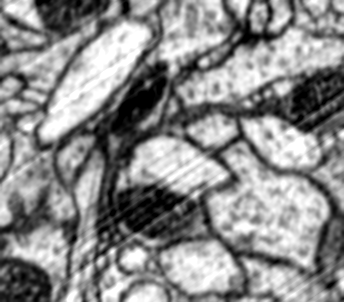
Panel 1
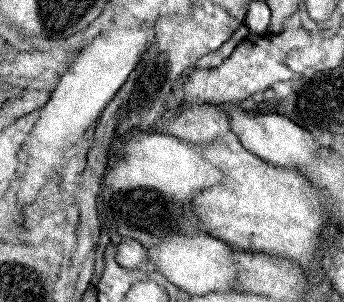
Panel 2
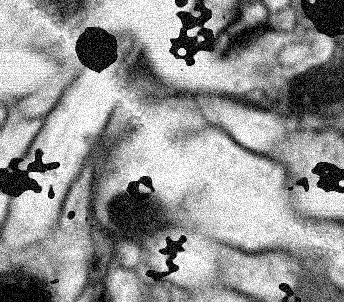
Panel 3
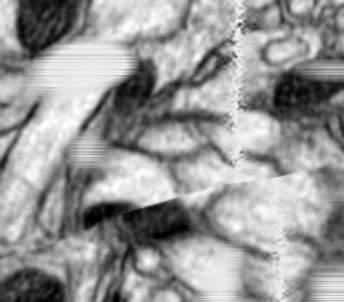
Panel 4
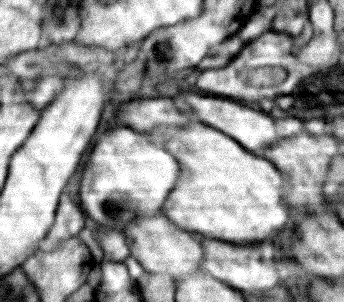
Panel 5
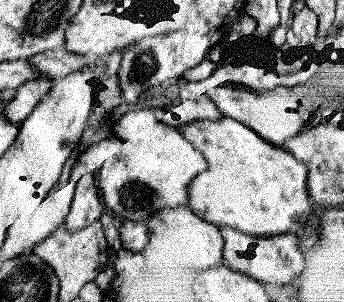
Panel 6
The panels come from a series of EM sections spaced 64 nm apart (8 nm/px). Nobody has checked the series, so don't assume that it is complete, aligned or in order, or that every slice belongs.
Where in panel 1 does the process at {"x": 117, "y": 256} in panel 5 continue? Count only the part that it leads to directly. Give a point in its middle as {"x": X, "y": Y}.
{"x": 133, "y": 257}

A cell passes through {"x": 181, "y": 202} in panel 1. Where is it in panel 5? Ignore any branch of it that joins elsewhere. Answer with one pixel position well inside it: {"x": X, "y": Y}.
{"x": 126, "y": 177}

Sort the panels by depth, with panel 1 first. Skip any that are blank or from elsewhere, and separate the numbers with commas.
1, 2, 4, 3, 6, 5

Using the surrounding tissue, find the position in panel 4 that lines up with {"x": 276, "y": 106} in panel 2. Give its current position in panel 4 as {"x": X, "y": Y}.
{"x": 253, "y": 99}

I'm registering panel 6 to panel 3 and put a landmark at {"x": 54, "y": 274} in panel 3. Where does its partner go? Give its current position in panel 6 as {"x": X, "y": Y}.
{"x": 64, "y": 259}

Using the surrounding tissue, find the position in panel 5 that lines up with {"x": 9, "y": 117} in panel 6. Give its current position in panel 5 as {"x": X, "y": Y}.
{"x": 26, "y": 107}

